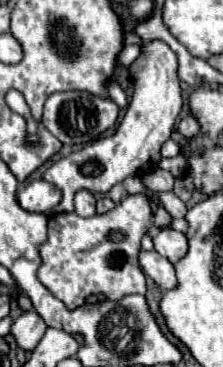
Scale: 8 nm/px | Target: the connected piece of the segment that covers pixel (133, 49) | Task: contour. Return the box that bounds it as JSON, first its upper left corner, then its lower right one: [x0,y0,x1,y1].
[119,44,141,66]

